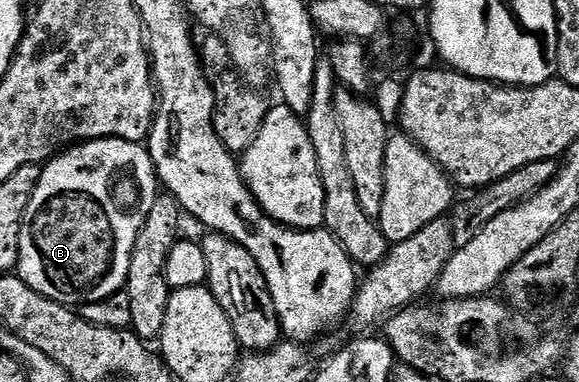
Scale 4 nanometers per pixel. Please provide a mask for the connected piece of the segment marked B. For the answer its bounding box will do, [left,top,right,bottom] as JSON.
[19,139,160,309]

